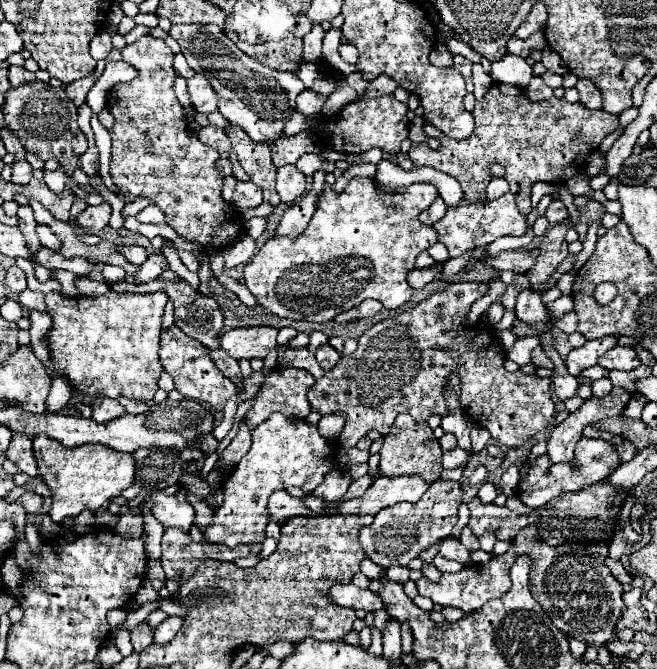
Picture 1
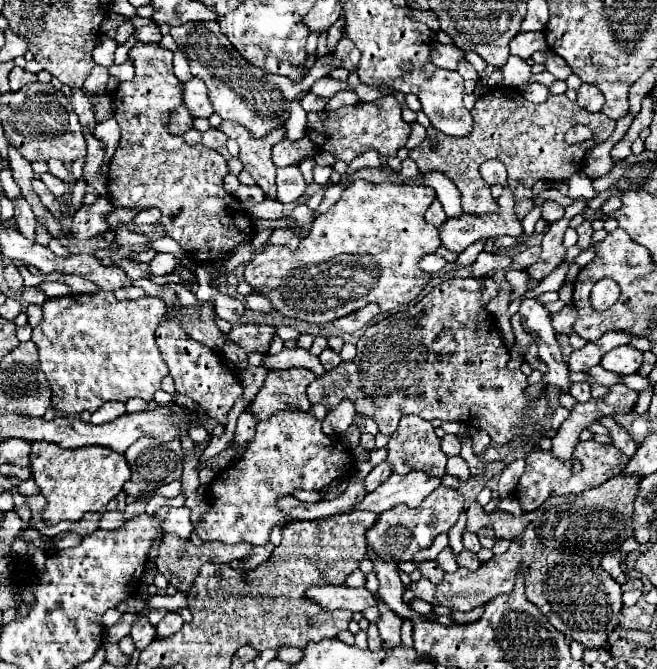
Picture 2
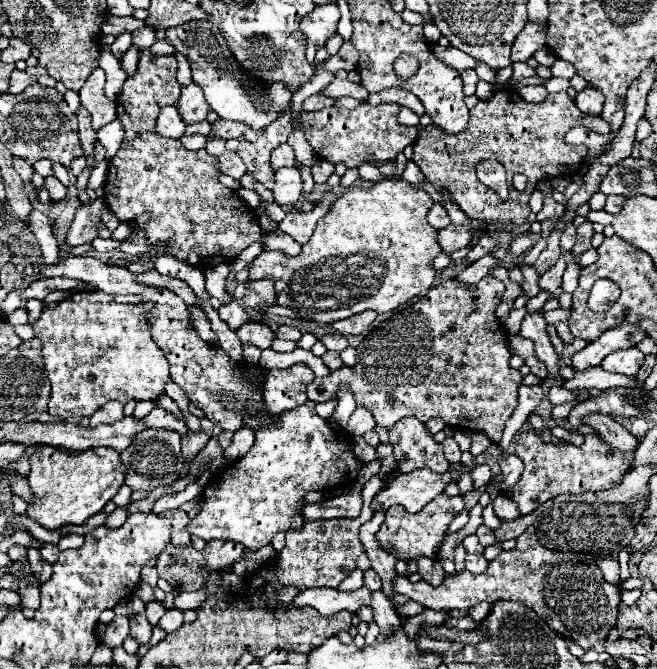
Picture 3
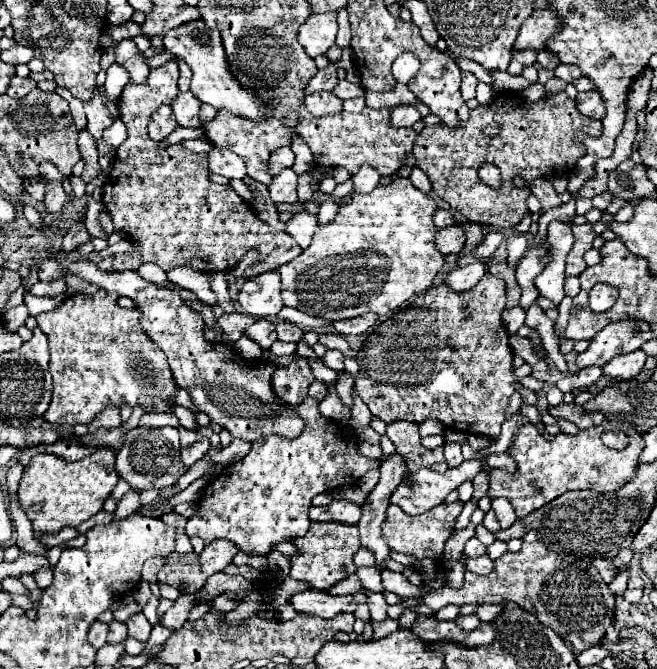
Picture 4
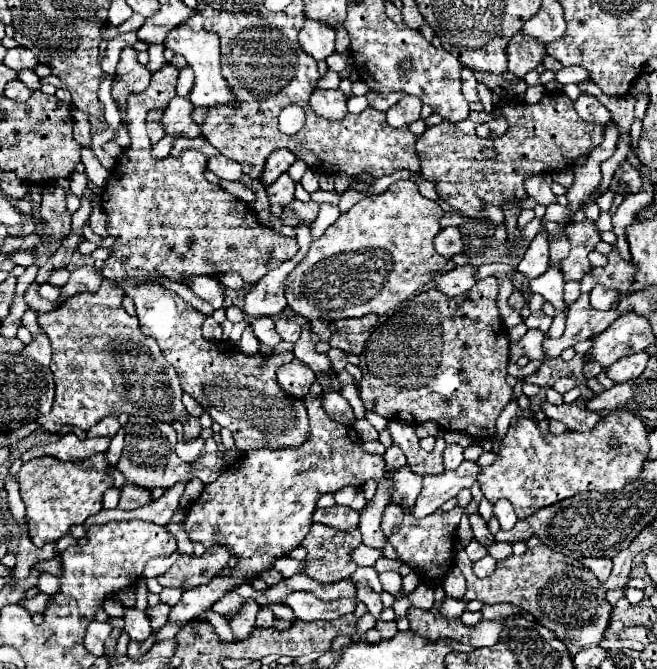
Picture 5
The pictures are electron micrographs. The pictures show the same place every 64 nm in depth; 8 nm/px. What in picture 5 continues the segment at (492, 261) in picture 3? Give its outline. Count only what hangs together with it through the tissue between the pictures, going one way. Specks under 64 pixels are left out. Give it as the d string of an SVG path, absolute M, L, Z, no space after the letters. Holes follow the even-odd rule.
M456 266L450 272L442 272L434 278L434 286L448 296L460 296L468 292L476 284L474 280L474 266Z

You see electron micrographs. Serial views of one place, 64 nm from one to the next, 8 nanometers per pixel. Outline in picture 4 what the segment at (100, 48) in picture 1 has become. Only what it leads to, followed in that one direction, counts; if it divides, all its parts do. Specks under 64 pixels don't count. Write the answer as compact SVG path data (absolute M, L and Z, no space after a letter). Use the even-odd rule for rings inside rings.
M112 64L108 70L106 70L106 94L112 98L112 100L118 100L120 98L120 92L122 88L128 84L128 72L120 66L120 64Z

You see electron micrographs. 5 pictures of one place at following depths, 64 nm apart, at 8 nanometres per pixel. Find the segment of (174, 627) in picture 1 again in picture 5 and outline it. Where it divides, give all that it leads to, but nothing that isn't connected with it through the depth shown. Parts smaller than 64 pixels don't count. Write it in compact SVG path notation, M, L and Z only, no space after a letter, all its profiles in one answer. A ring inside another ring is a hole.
M308 394L304 398L304 402L306 402L306 408L308 408L308 418L310 418L310 438L308 438L306 444L302 444L300 448L252 450L252 454L244 454L240 460L230 464L220 474L220 478L216 482L208 484L204 488L204 492L200 494L200 498L190 506L190 512L186 514L186 520L184 520L184 528L186 528L190 540L200 542L206 548L210 548L214 544L228 546L230 552L234 556L238 556L238 564L228 576L214 576L208 584L186 590L182 600L178 602L178 606L174 606L170 610L168 622L186 624L186 622L194 620L196 616L200 616L202 612L212 608L212 604L218 602L226 592L230 592L230 590L234 590L234 588L238 588L242 584L252 584L252 580L256 580L258 576L262 576L264 572L268 572L272 568L276 558L284 558L294 548L298 548L300 542L304 540L304 536L308 534L310 526L312 526L312 514L314 514L316 502L318 502L318 498L322 494L334 494L334 492L342 490L344 486L362 488L364 482L368 482L368 480L374 480L376 484L380 484L380 480L388 474L390 480L392 480L390 502L398 504L404 512L410 512L410 508L416 504L416 498L418 498L420 490L422 490L422 476L414 474L408 466L388 472L386 462L384 462L382 456L368 454L368 452L362 450L362 440L360 440L360 436L356 434L356 430L352 426L340 424L340 422L332 420L324 412L322 396Z

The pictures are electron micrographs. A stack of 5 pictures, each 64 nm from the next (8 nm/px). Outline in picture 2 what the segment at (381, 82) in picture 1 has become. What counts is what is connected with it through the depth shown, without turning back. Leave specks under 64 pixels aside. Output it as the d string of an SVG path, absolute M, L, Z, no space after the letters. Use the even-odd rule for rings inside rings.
M360 84L360 86L356 86L356 88L354 88L354 92L356 92L356 96L360 98L360 102L376 100L376 98L382 94L382 90L380 90L380 88L374 88L374 86L366 86L366 84Z

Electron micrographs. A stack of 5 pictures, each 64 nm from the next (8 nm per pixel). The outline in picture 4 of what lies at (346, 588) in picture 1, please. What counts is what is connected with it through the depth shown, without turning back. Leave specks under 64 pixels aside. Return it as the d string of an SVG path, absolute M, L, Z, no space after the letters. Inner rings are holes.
M306 590L290 598L290 604L298 614L318 616L318 618L334 618L336 614L354 612L356 606L362 602L364 602L362 592L350 596L330 596L322 590Z

